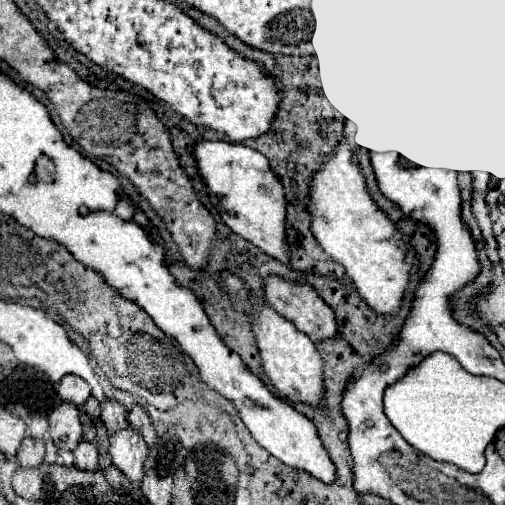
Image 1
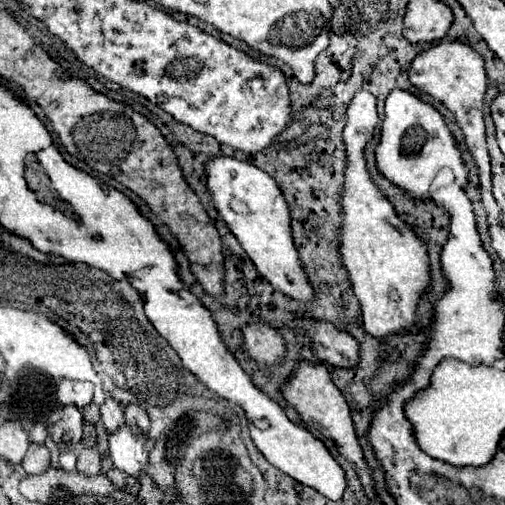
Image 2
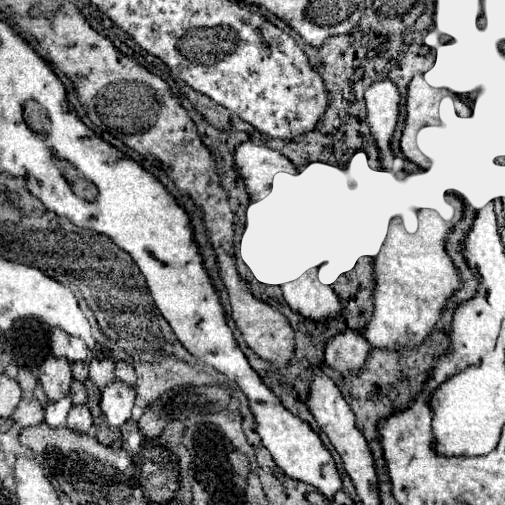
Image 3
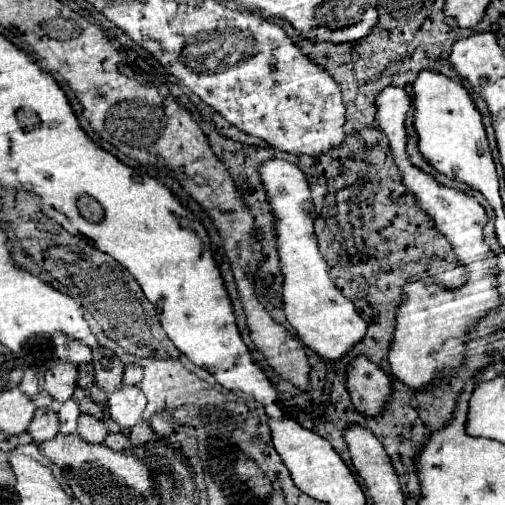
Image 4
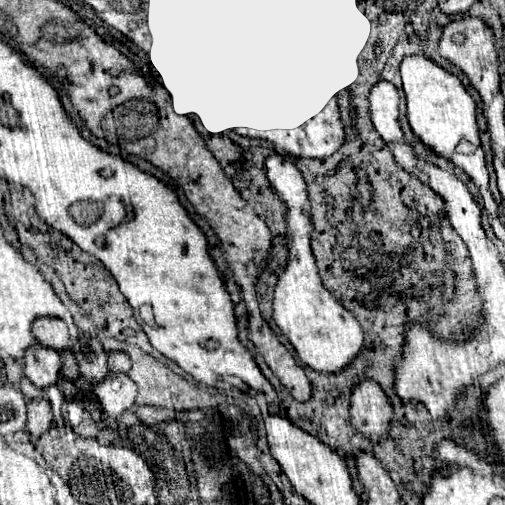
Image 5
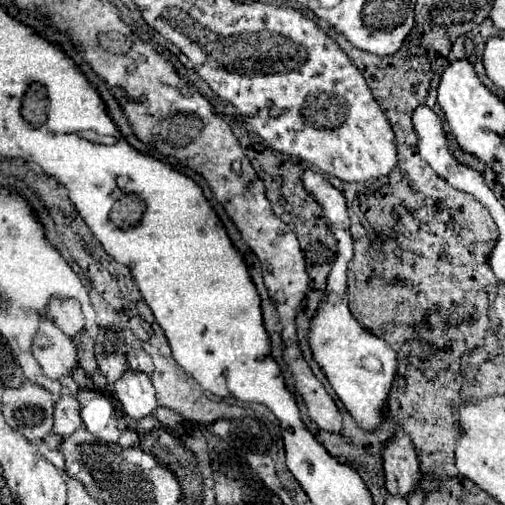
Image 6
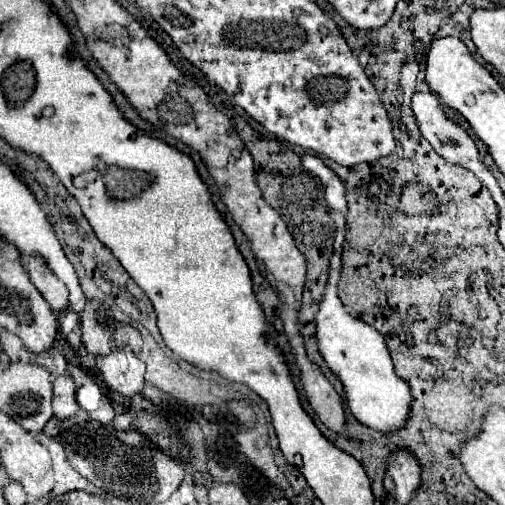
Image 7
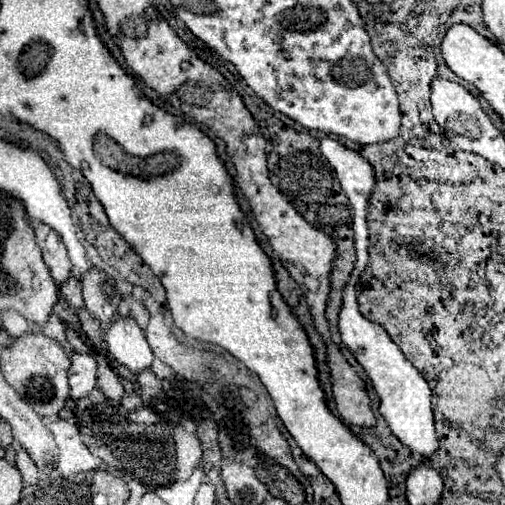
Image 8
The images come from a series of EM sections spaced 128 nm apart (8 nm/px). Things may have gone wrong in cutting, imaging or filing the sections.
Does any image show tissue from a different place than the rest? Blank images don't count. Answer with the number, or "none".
none

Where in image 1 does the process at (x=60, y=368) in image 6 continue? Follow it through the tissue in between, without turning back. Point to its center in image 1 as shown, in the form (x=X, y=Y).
(x=65, y=421)

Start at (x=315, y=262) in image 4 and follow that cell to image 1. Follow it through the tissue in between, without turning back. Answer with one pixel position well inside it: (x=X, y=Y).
(x=254, y=204)

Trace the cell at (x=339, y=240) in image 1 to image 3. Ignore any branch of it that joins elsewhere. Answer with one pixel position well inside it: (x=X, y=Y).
(x=415, y=277)

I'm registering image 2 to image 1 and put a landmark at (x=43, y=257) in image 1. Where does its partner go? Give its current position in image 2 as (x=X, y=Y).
(x=37, y=274)

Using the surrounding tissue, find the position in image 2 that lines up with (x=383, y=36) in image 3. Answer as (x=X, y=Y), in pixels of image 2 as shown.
(x=365, y=48)

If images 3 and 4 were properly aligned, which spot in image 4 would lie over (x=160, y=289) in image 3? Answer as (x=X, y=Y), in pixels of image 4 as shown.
(x=166, y=304)

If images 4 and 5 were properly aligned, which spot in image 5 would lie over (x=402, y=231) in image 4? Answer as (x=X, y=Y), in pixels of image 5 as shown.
(x=387, y=227)

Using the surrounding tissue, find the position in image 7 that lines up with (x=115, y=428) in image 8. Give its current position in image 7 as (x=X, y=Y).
(x=104, y=441)

